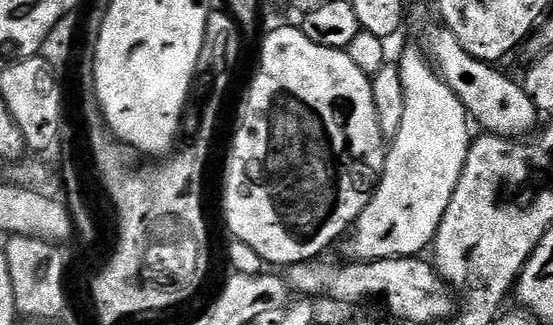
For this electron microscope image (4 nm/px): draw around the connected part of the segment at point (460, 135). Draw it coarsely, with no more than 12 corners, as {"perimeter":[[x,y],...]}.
{"perimeter":[[419,46],[356,261],[431,248],[473,132]]}

